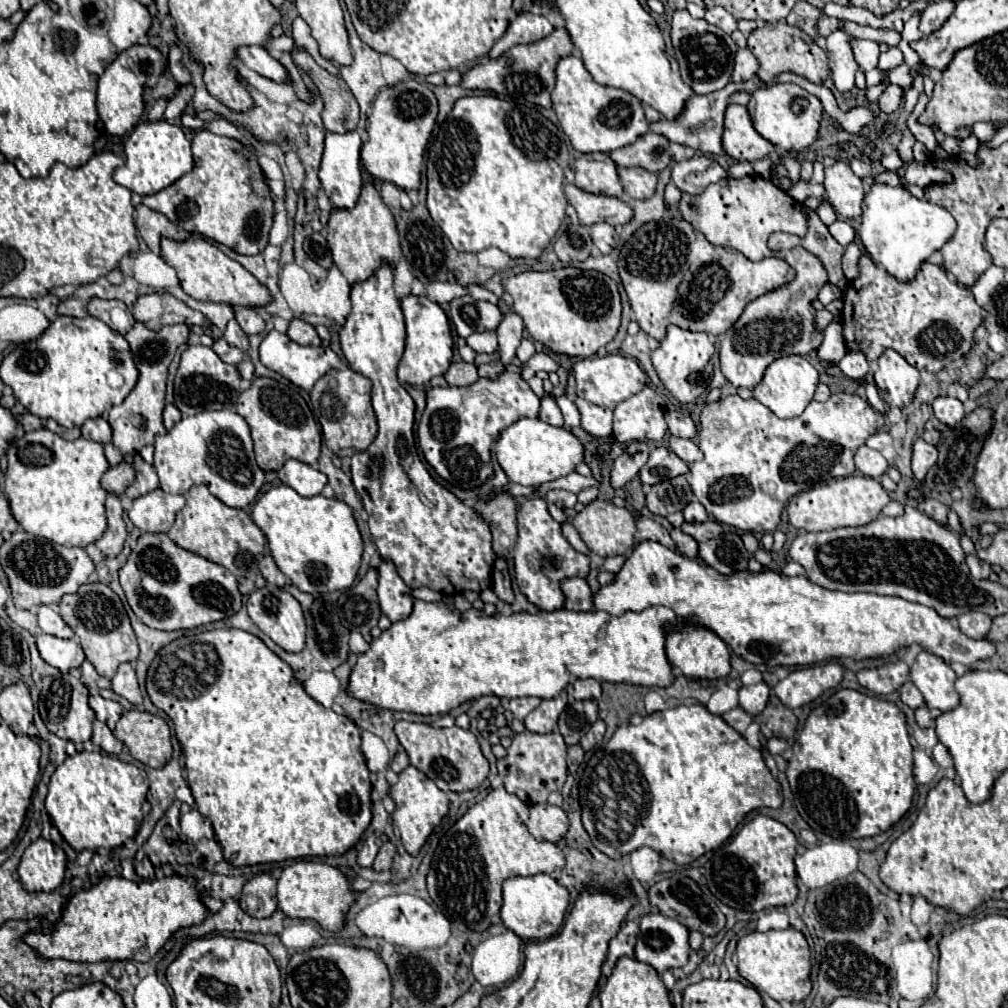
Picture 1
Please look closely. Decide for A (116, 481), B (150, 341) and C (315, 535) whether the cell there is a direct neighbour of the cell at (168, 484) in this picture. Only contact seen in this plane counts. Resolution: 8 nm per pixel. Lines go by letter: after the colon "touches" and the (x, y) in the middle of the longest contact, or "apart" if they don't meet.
A: apart
B: touches (159, 435)
C: touches (256, 499)

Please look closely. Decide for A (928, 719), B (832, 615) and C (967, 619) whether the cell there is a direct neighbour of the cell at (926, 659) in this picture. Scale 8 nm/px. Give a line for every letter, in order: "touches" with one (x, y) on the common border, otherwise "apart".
A: touches (933, 708)
B: touches (935, 654)
C: apart

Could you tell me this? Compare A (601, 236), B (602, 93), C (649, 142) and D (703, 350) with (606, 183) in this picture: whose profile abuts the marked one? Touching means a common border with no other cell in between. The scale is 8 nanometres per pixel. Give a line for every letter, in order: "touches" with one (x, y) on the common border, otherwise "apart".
A: apart
B: touches (594, 152)
C: touches (612, 160)
D: apart

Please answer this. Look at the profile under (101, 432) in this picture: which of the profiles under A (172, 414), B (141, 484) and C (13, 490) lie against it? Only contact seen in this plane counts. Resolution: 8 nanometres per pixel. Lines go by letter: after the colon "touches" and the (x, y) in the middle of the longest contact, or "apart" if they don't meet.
A: apart
B: apart
C: touches (91, 440)

